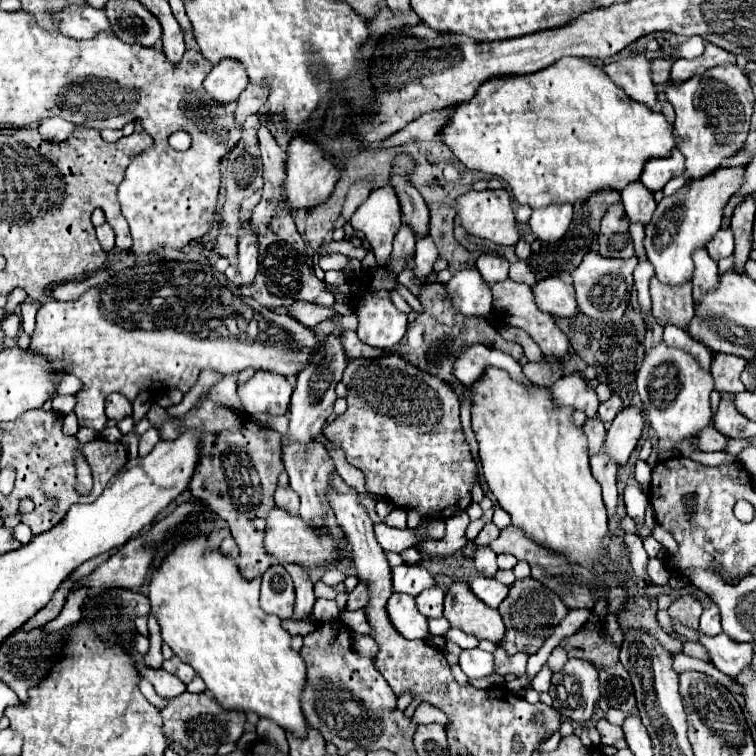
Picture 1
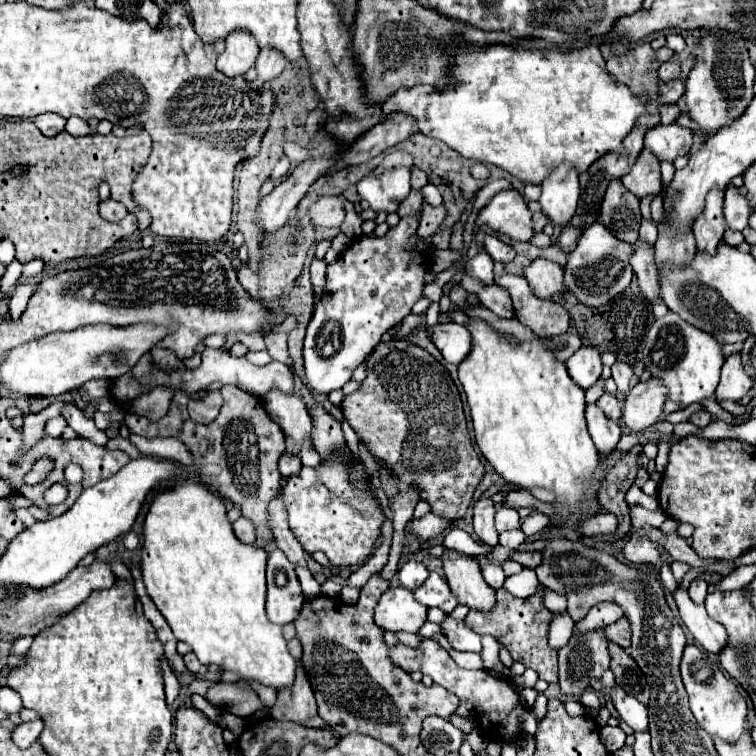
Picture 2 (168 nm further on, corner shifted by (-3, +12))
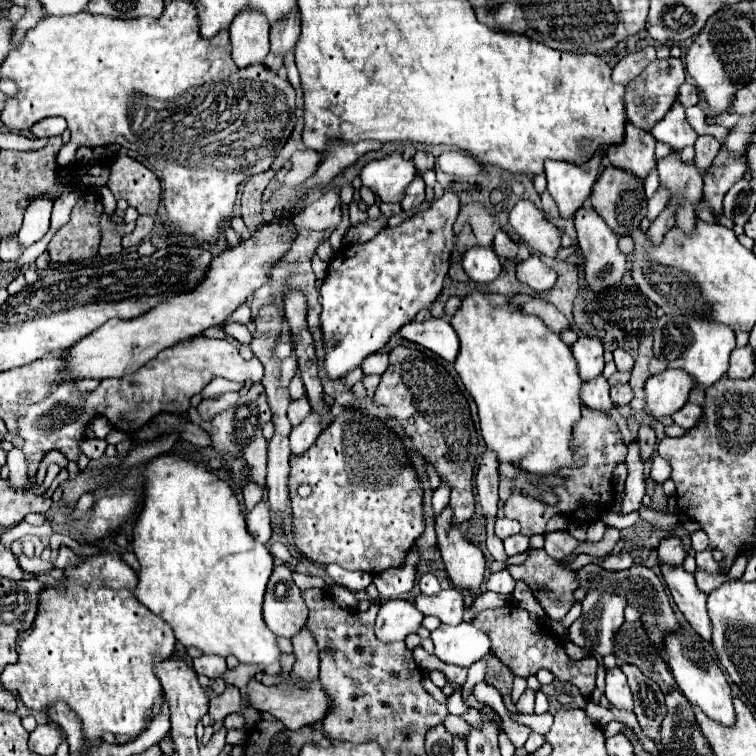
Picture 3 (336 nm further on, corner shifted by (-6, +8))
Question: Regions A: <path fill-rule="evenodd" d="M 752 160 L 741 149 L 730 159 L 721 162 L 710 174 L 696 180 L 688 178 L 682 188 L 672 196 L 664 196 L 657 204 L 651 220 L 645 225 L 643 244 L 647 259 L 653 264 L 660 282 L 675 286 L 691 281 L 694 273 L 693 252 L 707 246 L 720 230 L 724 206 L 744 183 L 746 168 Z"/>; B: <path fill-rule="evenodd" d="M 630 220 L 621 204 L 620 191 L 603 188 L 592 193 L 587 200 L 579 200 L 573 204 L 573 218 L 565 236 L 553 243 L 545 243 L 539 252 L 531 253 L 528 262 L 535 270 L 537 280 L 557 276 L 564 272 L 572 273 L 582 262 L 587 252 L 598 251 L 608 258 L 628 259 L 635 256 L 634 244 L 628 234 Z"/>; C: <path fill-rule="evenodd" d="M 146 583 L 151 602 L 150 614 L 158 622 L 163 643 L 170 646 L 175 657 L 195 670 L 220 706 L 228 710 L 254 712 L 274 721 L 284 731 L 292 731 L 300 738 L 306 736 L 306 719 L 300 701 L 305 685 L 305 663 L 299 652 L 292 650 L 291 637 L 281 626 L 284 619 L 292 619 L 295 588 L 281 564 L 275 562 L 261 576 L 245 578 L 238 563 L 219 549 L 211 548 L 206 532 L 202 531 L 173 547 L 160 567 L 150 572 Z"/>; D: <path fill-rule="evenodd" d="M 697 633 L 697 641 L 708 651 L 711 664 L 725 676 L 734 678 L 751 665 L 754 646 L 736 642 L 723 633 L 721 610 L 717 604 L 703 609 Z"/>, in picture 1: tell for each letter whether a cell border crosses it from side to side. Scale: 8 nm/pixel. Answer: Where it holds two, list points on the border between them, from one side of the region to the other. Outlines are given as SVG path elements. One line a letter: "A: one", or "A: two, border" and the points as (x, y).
A: one
B: two, border (620, 201), (612, 203), (603, 213), (597, 235), (596, 249)
C: two, border (261, 576), (260, 606), (269, 614), (275, 615), (280, 621)
D: two, border (699, 630), (708, 635), (722, 633)

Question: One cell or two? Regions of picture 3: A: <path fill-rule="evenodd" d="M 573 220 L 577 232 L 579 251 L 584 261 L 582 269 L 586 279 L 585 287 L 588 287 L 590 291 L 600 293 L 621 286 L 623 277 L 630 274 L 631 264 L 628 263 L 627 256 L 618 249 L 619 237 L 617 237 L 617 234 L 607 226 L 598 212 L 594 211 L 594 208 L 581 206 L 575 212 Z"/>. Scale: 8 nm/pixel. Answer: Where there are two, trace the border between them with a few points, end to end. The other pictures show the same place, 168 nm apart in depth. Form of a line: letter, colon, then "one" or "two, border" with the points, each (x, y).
A: one

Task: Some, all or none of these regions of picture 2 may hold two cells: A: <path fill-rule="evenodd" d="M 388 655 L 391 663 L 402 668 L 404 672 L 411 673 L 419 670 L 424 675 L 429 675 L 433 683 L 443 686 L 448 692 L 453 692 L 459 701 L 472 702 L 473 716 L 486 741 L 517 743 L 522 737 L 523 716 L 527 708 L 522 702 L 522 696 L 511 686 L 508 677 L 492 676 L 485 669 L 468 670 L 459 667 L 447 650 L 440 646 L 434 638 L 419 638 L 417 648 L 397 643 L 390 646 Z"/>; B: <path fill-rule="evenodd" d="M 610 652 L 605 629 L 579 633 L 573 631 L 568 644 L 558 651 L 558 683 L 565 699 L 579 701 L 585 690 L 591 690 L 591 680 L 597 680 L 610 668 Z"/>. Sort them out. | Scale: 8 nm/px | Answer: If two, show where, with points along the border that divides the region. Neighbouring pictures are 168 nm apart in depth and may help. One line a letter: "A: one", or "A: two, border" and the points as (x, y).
A: one
B: one

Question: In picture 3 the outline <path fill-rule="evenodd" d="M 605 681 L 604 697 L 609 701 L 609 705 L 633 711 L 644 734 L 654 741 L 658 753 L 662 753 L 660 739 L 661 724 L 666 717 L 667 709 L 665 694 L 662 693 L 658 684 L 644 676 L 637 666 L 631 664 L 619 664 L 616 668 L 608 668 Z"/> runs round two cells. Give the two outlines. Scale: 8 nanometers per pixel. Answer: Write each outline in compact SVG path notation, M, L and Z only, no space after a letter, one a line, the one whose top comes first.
M621 664L616 666L616 668L608 668L606 670L605 681L604 697L609 701L609 705L633 711L633 694L627 684L627 677L621 669Z
M624 664L621 669L633 694L633 712L637 716L640 728L654 741L658 753L662 753L660 733L661 724L667 714L665 694L658 684L644 676L637 666Z

